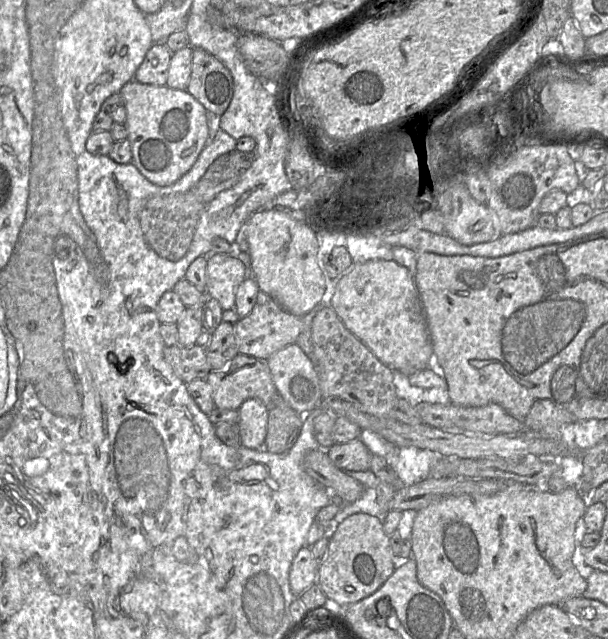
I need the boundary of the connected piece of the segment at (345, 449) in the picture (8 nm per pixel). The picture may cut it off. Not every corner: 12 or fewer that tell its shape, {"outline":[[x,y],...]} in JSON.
{"outline":[[360,438],[326,449],[343,471],[370,468],[372,453]]}

